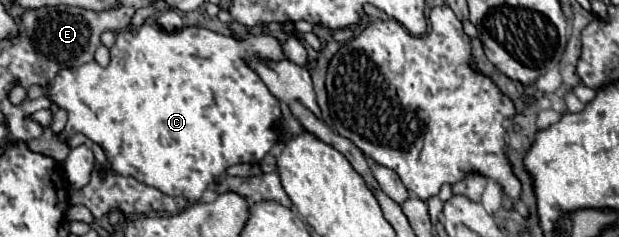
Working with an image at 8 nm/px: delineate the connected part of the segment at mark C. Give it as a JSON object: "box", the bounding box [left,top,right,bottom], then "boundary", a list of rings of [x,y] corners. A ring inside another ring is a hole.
{"box":[26,20,284,200],"boundary":[[[148,20],[136,34],[124,30],[116,36],[106,68],[92,60],[74,70],[60,70],[50,86],[28,86],[26,98],[46,96],[58,108],[66,110],[68,120],[58,138],[66,142],[72,134],[80,132],[88,140],[100,144],[112,172],[132,176],[168,196],[200,200],[206,186],[226,174],[230,166],[252,160],[260,162],[280,140],[280,132],[276,130],[282,116],[280,102],[270,94],[258,74],[246,66],[250,56],[270,60],[284,58],[278,40],[268,34],[250,34],[244,40],[234,40],[232,36],[222,36],[198,26],[166,32],[162,26]]]}

